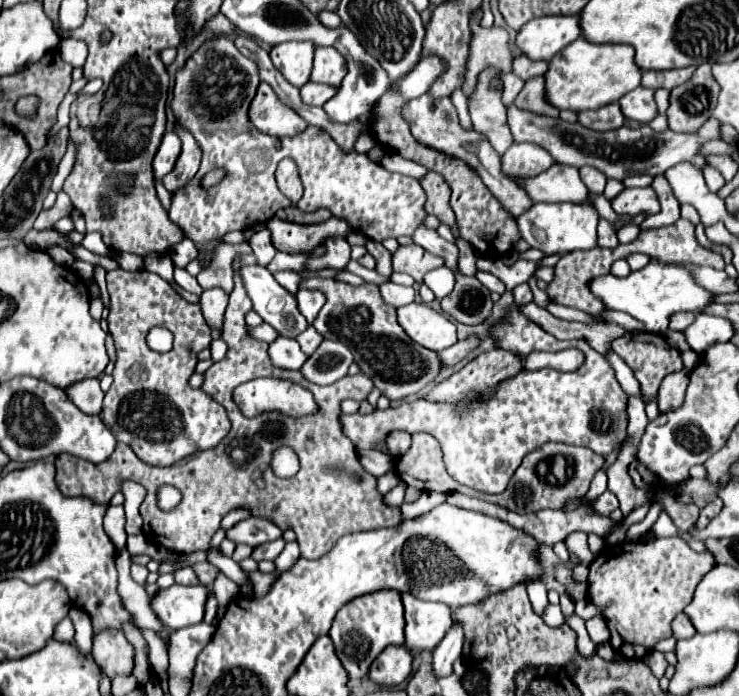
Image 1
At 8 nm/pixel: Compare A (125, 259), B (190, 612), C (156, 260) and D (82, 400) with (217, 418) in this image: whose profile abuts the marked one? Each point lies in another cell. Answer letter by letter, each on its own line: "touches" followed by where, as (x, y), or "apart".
A: touches (130, 271)
B: apart
C: touches (158, 275)
D: touches (101, 403)

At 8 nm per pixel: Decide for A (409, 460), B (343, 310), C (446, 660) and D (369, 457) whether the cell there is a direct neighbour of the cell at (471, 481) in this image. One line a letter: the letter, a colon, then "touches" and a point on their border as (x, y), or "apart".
A: touches (442, 457)
B: touches (408, 398)
C: apart
D: touches (366, 449)

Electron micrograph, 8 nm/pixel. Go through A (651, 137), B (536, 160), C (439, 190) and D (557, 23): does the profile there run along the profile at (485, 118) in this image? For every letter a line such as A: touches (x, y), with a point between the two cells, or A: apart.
A: touches (508, 125)
B: touches (506, 149)
C: apart
D: apart

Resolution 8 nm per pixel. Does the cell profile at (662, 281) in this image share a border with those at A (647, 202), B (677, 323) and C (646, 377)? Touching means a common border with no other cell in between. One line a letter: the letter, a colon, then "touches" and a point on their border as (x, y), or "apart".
A: apart
B: touches (676, 313)
C: touches (654, 333)

